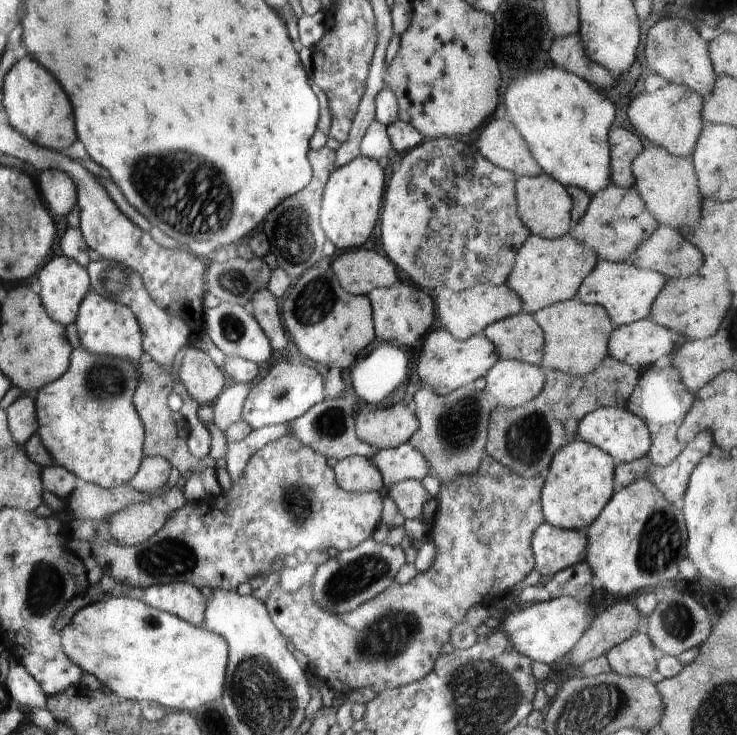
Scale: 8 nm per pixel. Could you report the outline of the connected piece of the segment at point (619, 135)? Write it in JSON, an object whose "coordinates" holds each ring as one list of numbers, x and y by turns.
{"coordinates":[[612,128,610,130,610,148,612,148,612,164,610,174,614,186,634,186,634,176,630,170,632,160,642,150,642,140,636,132,628,128]]}

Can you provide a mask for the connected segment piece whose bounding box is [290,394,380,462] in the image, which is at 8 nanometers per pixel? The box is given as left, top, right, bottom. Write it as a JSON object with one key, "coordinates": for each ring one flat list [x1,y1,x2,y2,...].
{"coordinates":[[342,394,333,397,332,400,318,402,302,416,291,422,290,436,304,445,310,446,313,450,319,451,331,462,336,462,336,460,344,459,350,455,359,455,370,459,380,449,358,439,355,430,355,413,352,405,352,398,342,396]]}

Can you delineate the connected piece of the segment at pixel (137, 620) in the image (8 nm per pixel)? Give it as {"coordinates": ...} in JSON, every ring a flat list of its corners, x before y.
{"coordinates":[[106,594,90,606,77,610,62,627,63,650,84,672,94,674,104,686,119,698,138,702,158,702,160,706,178,710,198,710,208,702,217,700,224,690,226,674,226,642,209,629,192,626,172,614,148,606,142,600]]}

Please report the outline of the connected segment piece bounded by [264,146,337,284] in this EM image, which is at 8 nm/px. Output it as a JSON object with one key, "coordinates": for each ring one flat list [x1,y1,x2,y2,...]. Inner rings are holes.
{"coordinates":[[327,146,320,150,310,150,308,154,312,178,304,190,284,200,276,210,272,210,264,220,264,232,269,242,269,252,276,256,278,266,288,274,292,284,306,270,312,268,323,256,322,247,327,238,320,224,321,200,329,174,336,169,335,151]]}

